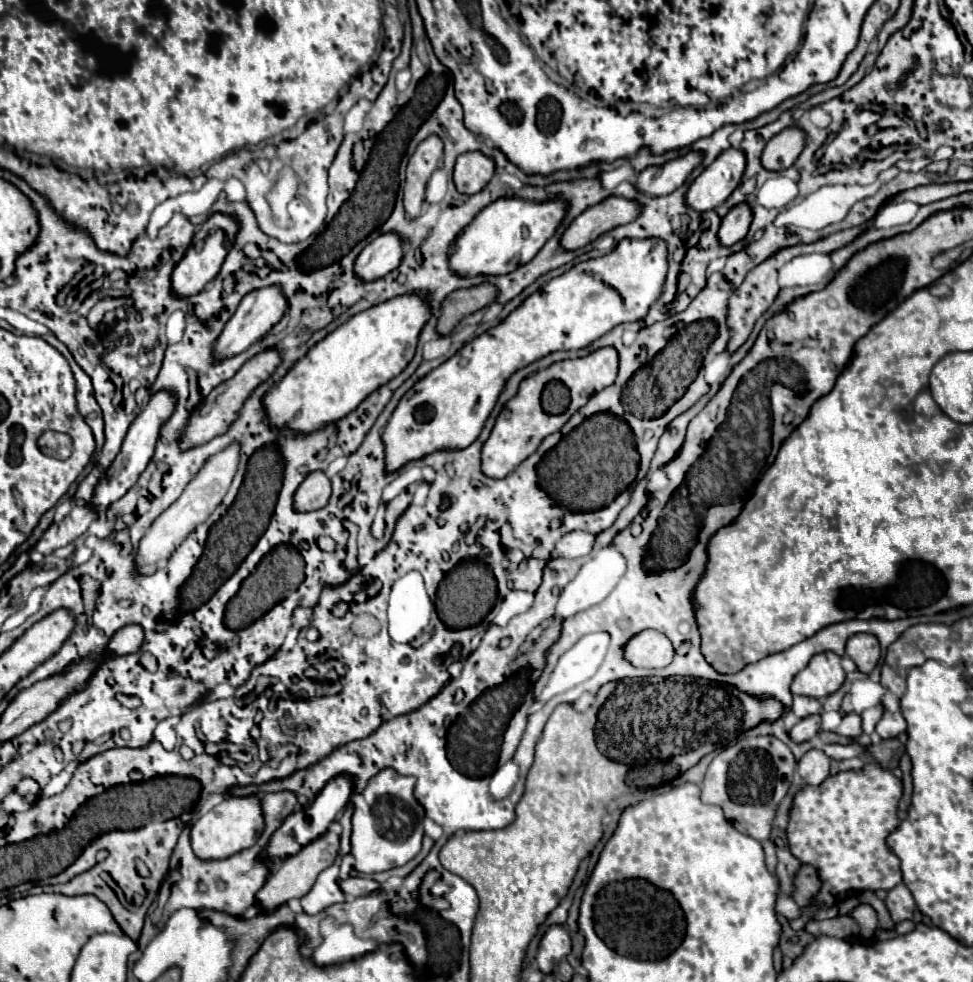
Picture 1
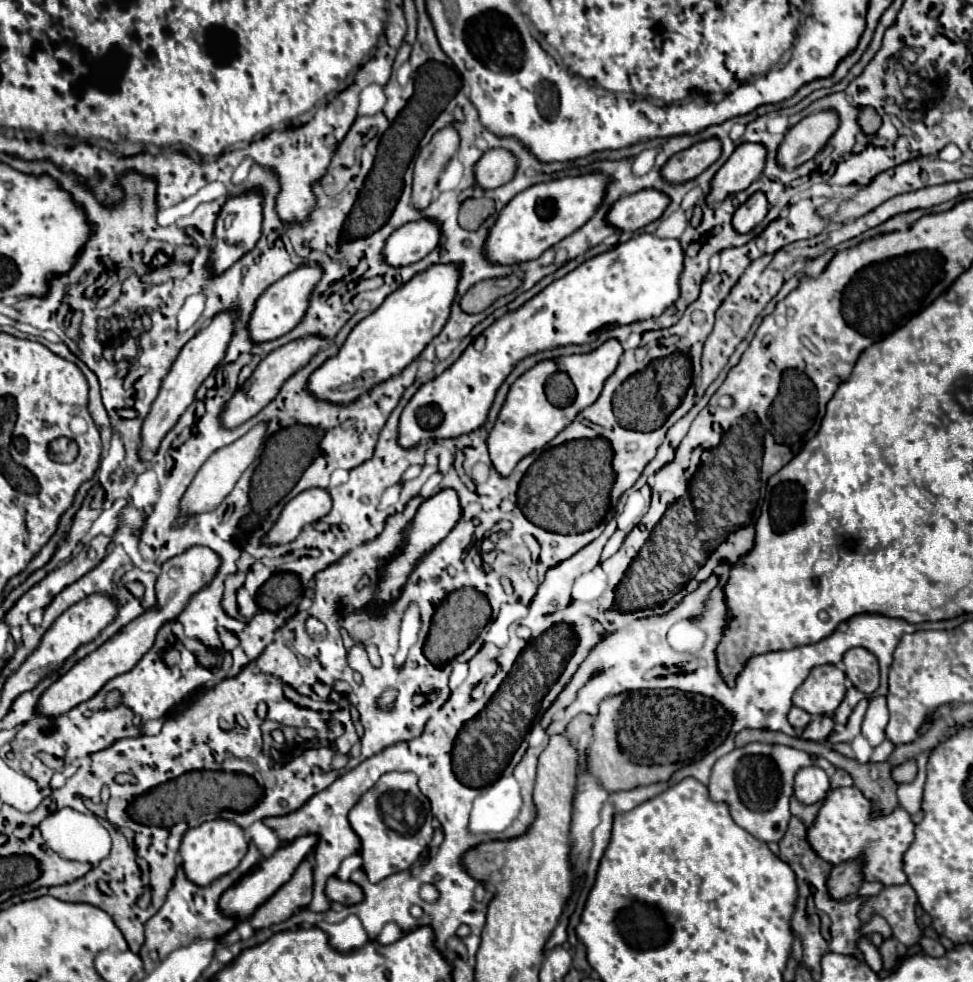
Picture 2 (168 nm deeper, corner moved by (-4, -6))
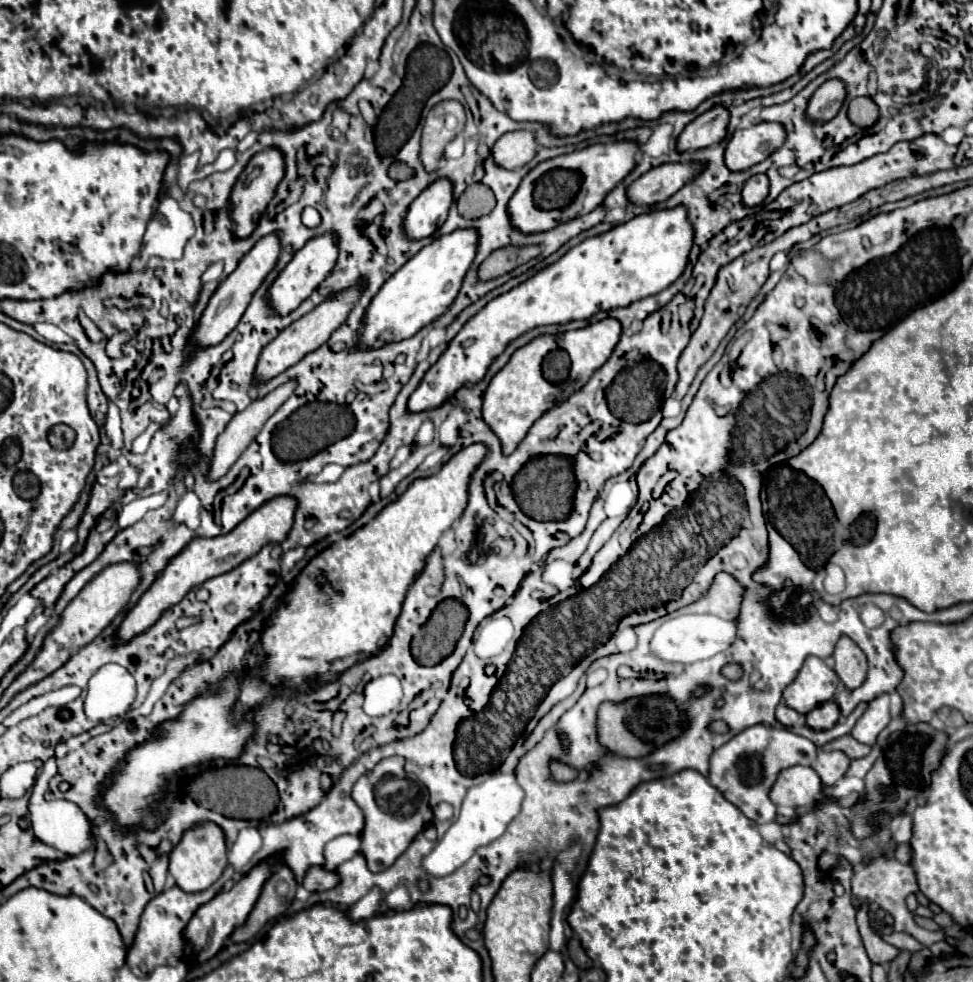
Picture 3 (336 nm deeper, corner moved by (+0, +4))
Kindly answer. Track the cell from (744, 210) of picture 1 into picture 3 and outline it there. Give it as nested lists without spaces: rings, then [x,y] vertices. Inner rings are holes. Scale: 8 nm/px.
[[[753,175],[751,179],[747,179],[745,187],[743,187],[743,203],[747,207],[755,207],[759,205],[765,197],[769,195],[769,179],[767,175]]]

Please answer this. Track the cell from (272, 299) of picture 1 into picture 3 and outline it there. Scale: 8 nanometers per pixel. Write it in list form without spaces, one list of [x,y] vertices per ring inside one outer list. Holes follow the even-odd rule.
[[[323,233],[323,235],[309,239],[305,243],[305,247],[293,255],[291,263],[281,271],[281,275],[271,285],[267,297],[273,305],[273,309],[281,315],[289,315],[293,309],[297,309],[319,287],[319,283],[323,283],[323,279],[327,279],[327,275],[331,275],[337,255],[339,255],[339,247],[337,247],[335,233]]]

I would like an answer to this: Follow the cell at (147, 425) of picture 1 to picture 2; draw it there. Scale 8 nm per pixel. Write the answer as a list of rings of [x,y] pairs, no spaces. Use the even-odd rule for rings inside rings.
[[[219,313],[217,317],[211,319],[211,323],[201,329],[177,355],[177,359],[173,361],[169,373],[163,377],[161,381],[161,389],[157,399],[151,405],[151,411],[147,415],[147,419],[143,421],[141,427],[141,447],[139,447],[139,455],[143,457],[143,451],[151,451],[155,453],[155,449],[159,449],[163,437],[177,425],[179,417],[185,413],[185,409],[193,403],[195,391],[197,387],[205,381],[205,377],[219,365],[219,361],[225,355],[227,343],[231,339],[233,333],[233,323],[235,323],[235,315],[233,313]]]

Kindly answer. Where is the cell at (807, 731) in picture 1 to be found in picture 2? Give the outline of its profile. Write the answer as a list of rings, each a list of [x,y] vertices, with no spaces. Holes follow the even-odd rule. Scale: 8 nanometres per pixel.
[[[825,717],[821,721],[811,721],[805,731],[803,731],[803,739],[809,739],[809,741],[825,741],[833,731],[833,719],[831,717]]]

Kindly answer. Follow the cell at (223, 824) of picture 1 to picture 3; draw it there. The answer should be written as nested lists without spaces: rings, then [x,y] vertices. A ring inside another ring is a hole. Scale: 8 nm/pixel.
[[[203,823],[199,827],[189,829],[183,839],[179,841],[177,847],[169,853],[169,875],[173,877],[175,885],[187,893],[195,891],[205,891],[211,887],[227,867],[227,845],[225,845],[225,835],[221,827],[215,823]]]

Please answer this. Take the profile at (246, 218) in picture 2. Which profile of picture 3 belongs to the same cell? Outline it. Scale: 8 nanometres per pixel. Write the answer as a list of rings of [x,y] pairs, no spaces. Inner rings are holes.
[[[269,147],[257,155],[253,155],[253,159],[241,173],[241,177],[235,183],[233,193],[231,193],[231,203],[233,203],[231,219],[235,223],[235,237],[249,237],[253,233],[261,213],[267,209],[269,201],[275,197],[275,187],[281,183],[283,175],[285,175],[283,153],[277,147]]]

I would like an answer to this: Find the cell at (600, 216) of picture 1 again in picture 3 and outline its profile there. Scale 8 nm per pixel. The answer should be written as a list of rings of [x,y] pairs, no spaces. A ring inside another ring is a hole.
[[[663,163],[627,187],[629,201],[635,205],[655,205],[667,201],[695,175],[703,171],[703,163]]]

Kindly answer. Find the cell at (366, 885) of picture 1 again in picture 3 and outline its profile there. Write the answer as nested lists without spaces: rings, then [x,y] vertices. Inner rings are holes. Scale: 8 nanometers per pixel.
[[[309,867],[307,875],[303,877],[303,887],[307,891],[329,891],[339,883],[337,873],[333,871],[323,871],[323,867]]]

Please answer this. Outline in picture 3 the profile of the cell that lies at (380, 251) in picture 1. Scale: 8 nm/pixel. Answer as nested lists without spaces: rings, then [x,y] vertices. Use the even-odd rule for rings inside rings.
[[[447,177],[433,181],[421,195],[411,203],[405,217],[405,231],[413,239],[433,235],[447,219],[449,207],[453,205],[453,183]]]

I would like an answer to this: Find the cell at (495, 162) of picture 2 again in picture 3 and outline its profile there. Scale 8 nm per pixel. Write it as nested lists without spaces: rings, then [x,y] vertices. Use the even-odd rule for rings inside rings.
[[[511,131],[493,145],[491,155],[497,165],[505,169],[519,169],[537,155],[537,147],[539,143],[531,131]]]

